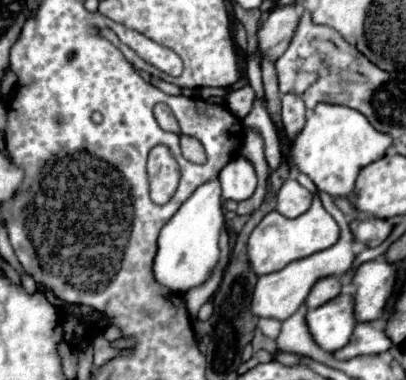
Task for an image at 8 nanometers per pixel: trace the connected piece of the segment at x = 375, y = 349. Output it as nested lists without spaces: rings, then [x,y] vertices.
[[[358,323],[350,343],[344,349],[334,351],[338,359],[352,359],[356,355],[376,355],[390,349],[390,339],[382,327],[374,323]]]

